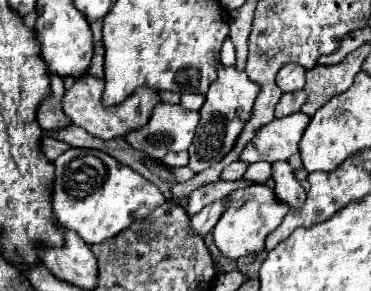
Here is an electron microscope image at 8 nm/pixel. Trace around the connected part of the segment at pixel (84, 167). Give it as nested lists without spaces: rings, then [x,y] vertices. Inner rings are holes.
[[[69,149],[55,161],[55,189],[53,189],[53,211],[57,221],[75,231],[87,245],[103,243],[123,229],[127,229],[135,219],[143,219],[151,209],[159,207],[165,197],[147,179],[143,179],[133,169],[119,165],[111,155],[93,149]]]

